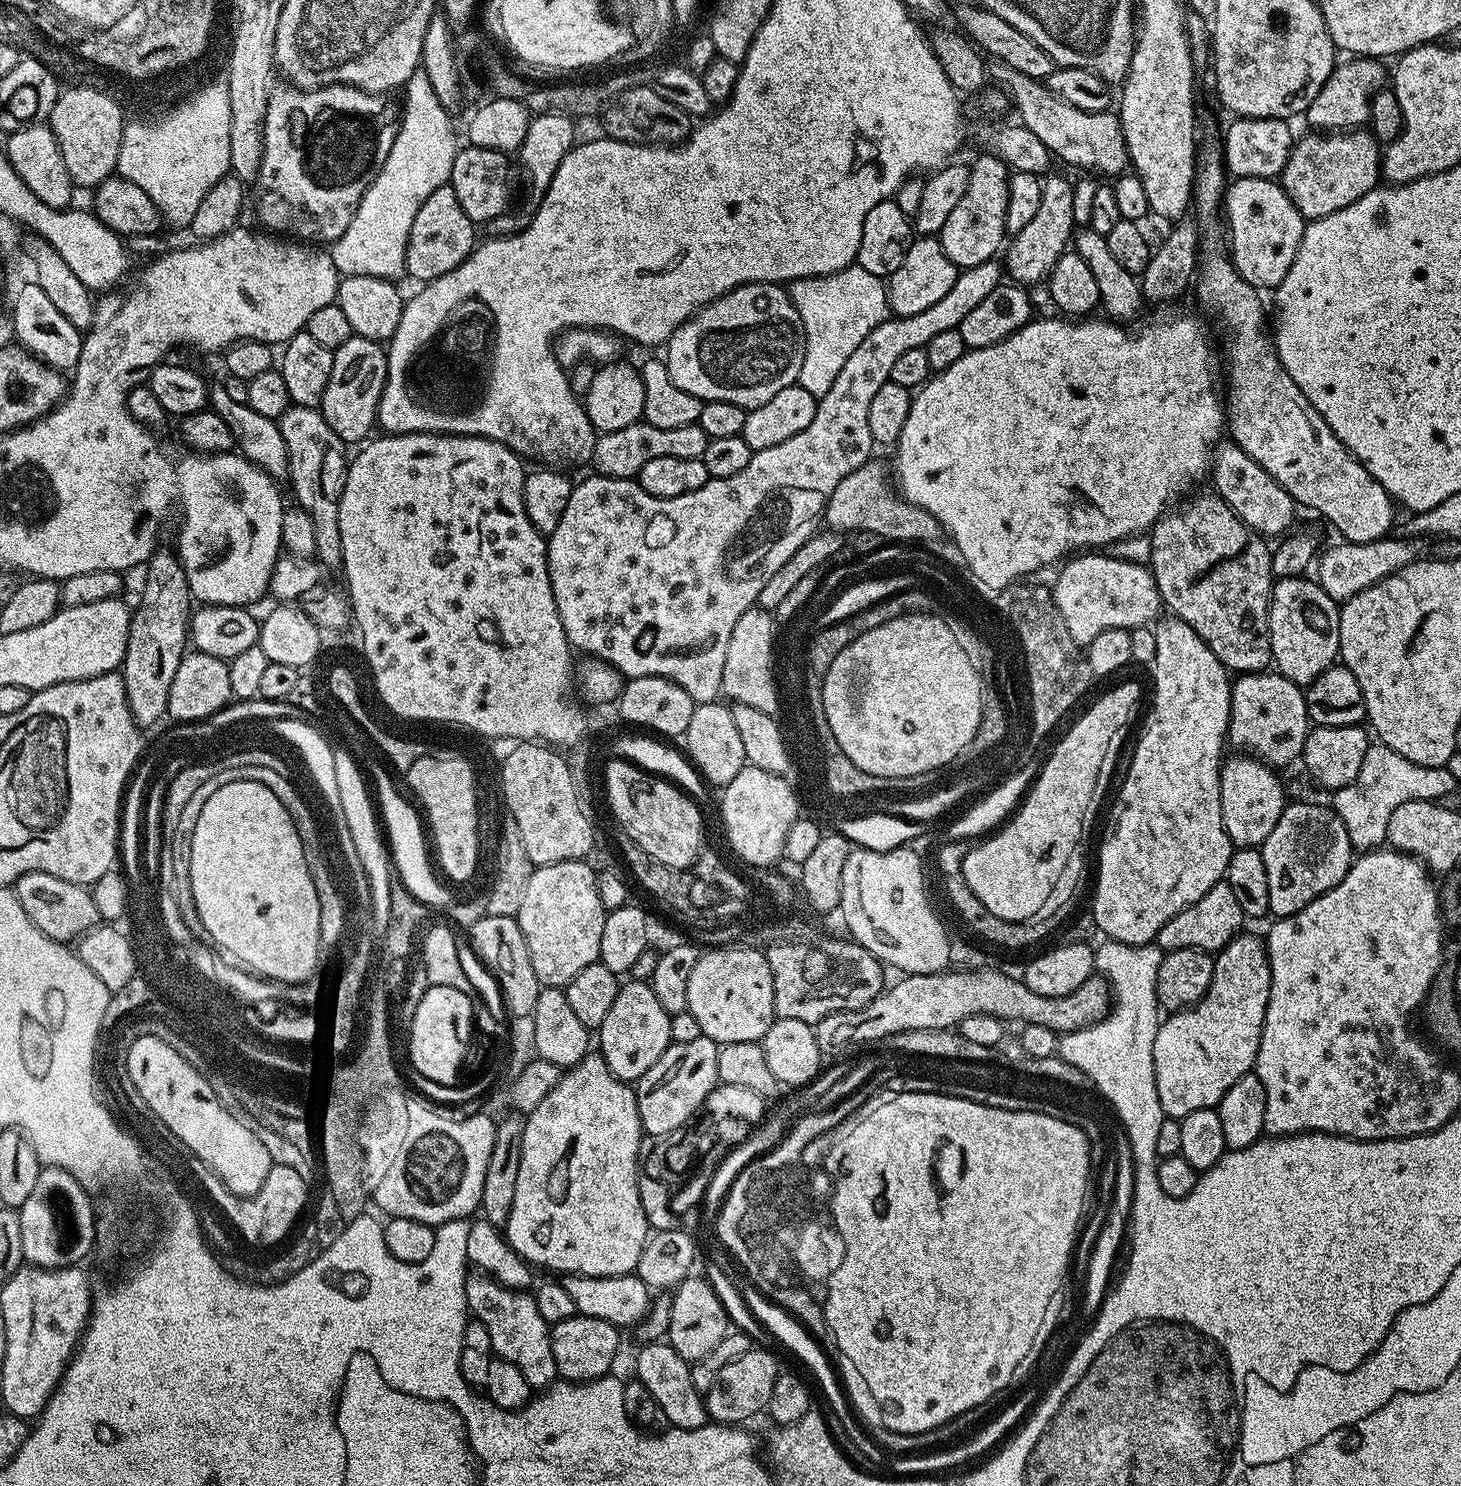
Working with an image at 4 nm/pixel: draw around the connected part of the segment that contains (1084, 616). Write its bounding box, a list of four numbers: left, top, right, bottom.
[1050,554,1162,646]

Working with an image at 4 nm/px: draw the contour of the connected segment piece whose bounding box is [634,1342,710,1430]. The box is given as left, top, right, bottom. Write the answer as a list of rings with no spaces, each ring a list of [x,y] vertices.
[[[648,1342],[643,1347],[644,1349],[636,1356],[634,1376],[635,1379],[642,1382],[642,1386],[646,1386],[646,1390],[650,1390],[650,1394],[654,1394],[654,1399],[658,1401],[658,1406],[662,1406],[662,1414],[666,1414],[669,1425],[682,1430],[698,1430],[704,1424],[709,1423],[710,1417],[705,1397],[694,1386],[692,1364],[683,1360],[678,1354],[678,1350],[674,1350],[667,1342]]]

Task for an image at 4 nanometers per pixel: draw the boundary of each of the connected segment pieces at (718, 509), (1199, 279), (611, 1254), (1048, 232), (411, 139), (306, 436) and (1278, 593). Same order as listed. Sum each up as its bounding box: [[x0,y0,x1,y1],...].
[[547,258,1002,704],[1194,236,1394,544],[506,1054,646,1276],[1002,175,1074,286],[330,70,458,281],[278,404,349,570],[1268,576,1340,686]]

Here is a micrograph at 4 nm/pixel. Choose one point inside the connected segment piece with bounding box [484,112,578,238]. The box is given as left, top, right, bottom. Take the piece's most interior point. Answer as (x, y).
(550, 136)

